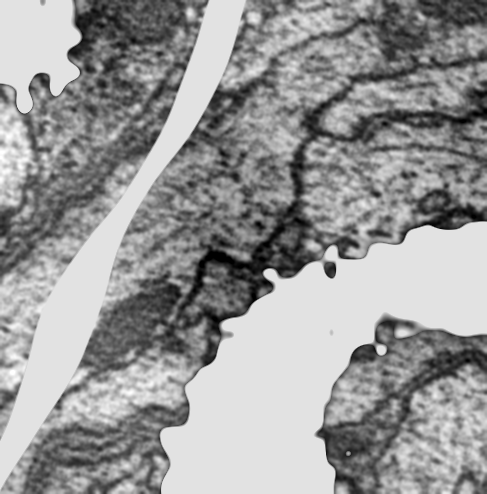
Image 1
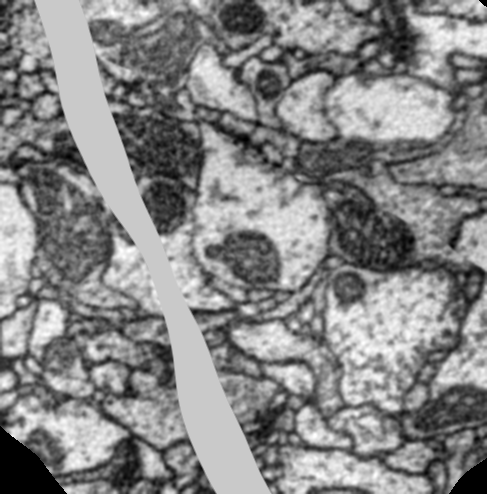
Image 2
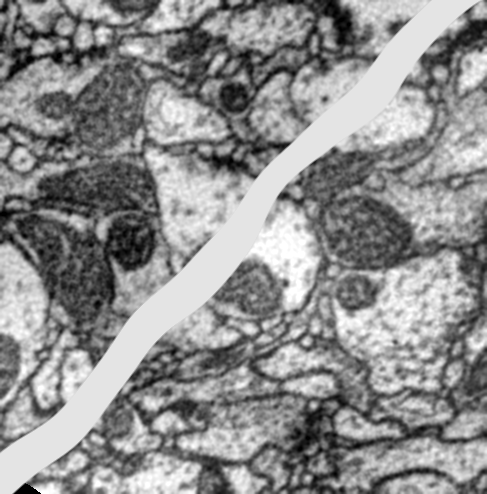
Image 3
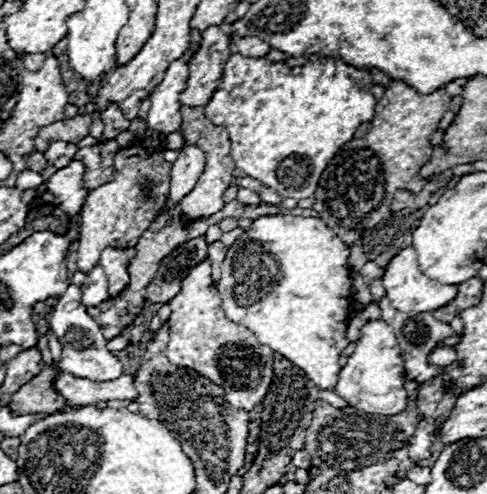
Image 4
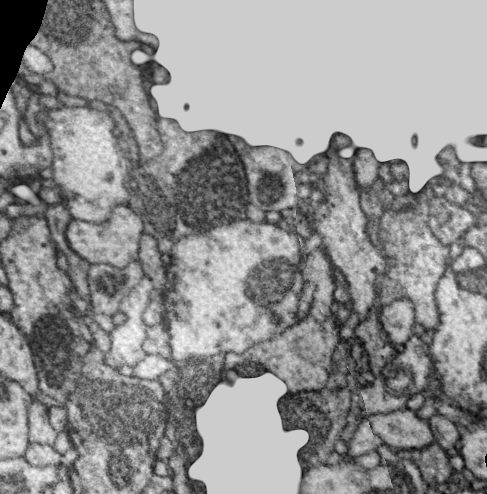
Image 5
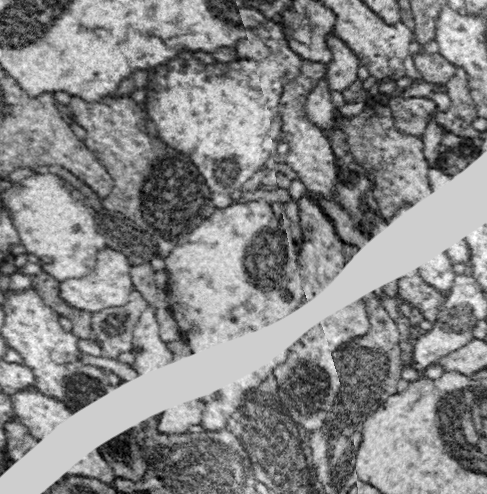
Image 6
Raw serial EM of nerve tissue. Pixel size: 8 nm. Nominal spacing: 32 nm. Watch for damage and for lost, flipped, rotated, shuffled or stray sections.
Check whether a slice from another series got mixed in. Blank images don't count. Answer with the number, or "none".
1

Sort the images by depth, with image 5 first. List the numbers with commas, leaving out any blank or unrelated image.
5, 6, 2, 3, 4

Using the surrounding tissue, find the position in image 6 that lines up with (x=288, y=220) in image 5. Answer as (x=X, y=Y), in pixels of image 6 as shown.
(x=253, y=191)

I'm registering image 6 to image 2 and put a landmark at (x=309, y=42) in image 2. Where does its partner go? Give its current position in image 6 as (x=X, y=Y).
(x=50, y=325)

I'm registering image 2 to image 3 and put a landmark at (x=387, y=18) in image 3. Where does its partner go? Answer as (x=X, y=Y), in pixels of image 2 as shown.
(x=452, y=48)

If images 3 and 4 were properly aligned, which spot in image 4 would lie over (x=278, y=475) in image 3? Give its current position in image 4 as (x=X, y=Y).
(x=87, y=159)

